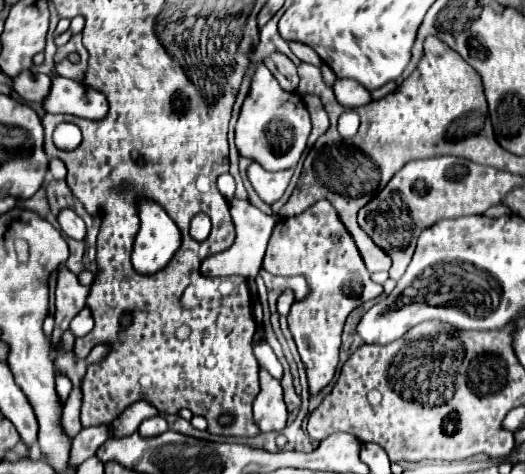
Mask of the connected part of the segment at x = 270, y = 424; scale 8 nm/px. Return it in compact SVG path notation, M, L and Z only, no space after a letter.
M260 368L259 382L260 392L254 400L254 420L262 432L282 432L288 420L282 386L266 368Z

